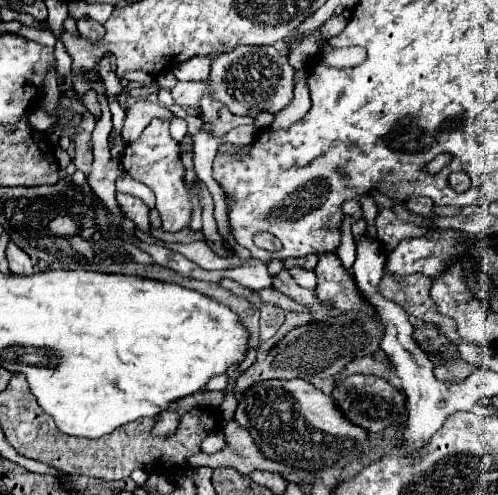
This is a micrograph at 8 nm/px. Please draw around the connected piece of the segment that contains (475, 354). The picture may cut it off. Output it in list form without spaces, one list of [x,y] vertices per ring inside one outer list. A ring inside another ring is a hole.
[[[458,343],[457,345],[458,351],[461,355],[461,358],[474,365],[475,367],[480,367],[481,360],[480,360],[480,351],[481,349],[478,346],[472,344],[464,344]]]

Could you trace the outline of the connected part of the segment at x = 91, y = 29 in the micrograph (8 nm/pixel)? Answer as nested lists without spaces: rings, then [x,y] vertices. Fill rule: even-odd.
[[[82,17],[78,21],[78,31],[90,43],[98,43],[104,37],[104,33],[106,33],[106,29],[100,23],[96,23],[94,19],[90,19],[90,17]]]

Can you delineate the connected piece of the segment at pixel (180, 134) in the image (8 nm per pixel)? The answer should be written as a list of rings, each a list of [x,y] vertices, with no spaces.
[[[176,117],[176,119],[172,119],[170,121],[170,135],[172,135],[172,139],[176,139],[179,143],[182,143],[182,139],[184,139],[184,135],[186,135],[186,129],[188,127],[188,123],[186,123],[186,119],[182,119],[182,117]]]

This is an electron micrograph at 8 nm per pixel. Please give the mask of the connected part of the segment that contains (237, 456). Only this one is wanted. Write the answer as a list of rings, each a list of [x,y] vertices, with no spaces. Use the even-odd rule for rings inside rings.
[[[234,419],[228,421],[226,425],[226,443],[228,447],[214,453],[214,455],[204,455],[198,453],[194,457],[190,457],[190,465],[200,467],[234,467],[238,469],[242,475],[248,475],[252,469],[266,469],[266,471],[276,471],[276,473],[295,473],[300,475],[303,472],[308,472],[302,469],[290,469],[282,463],[270,461],[266,457],[262,457],[262,453],[258,451],[258,447],[254,445],[250,433],[246,433],[246,429],[242,429]]]

